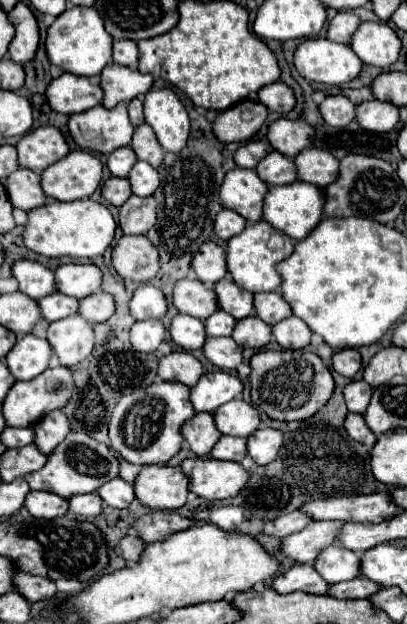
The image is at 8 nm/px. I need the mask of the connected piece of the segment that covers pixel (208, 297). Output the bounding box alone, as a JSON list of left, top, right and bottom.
[173,278,219,320]

